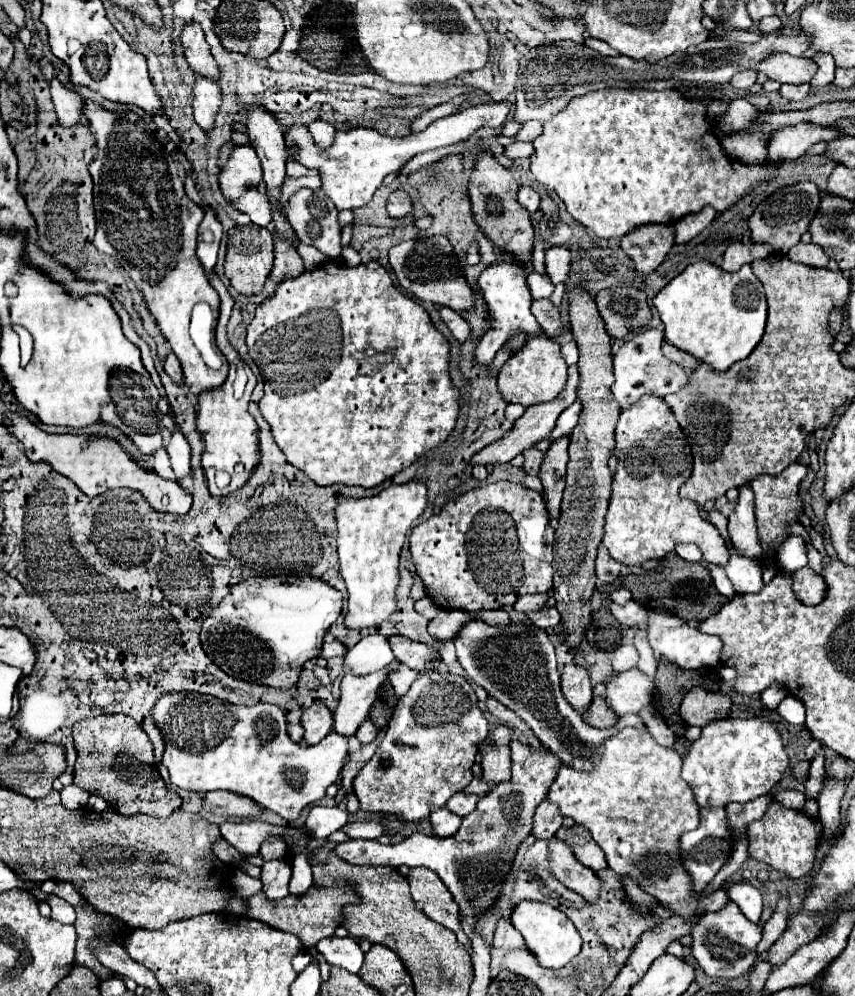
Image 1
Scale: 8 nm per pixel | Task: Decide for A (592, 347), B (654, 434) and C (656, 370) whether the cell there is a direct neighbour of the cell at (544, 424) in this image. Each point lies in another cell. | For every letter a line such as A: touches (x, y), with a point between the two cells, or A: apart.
A: touches (579, 381)
B: apart
C: apart

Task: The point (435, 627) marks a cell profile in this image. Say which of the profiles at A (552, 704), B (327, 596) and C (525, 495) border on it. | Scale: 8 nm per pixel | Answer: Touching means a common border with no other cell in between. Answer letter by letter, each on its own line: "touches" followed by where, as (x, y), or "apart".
A: touches (460, 628)
B: apart
C: touches (457, 609)

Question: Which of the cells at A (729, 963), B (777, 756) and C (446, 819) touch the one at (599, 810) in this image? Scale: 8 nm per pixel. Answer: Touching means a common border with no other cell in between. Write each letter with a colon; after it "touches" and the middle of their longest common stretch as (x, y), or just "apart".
A: touches (717, 910)
B: touches (688, 785)
C: apart

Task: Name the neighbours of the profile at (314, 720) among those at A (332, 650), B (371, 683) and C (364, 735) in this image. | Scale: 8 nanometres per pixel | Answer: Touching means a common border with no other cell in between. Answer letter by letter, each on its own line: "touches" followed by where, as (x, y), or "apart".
A: apart
B: touches (332, 718)
C: apart

